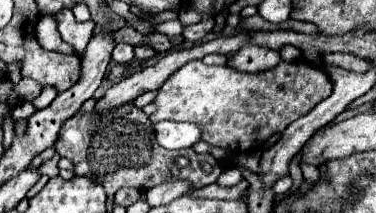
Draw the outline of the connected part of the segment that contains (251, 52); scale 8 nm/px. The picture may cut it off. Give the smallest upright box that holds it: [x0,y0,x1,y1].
[228,46,282,72]

